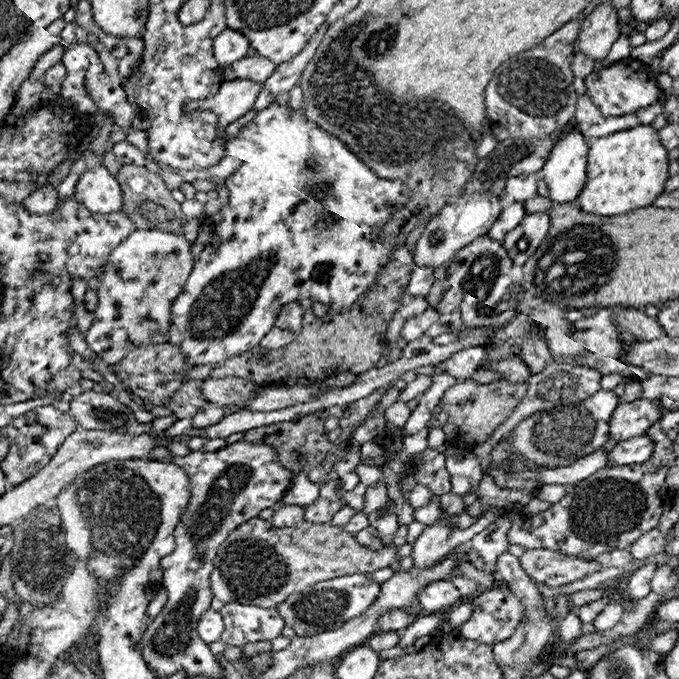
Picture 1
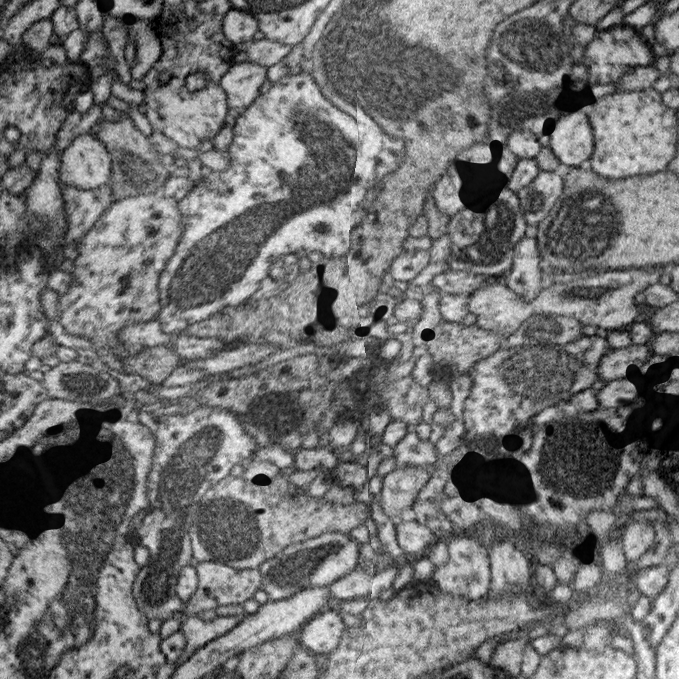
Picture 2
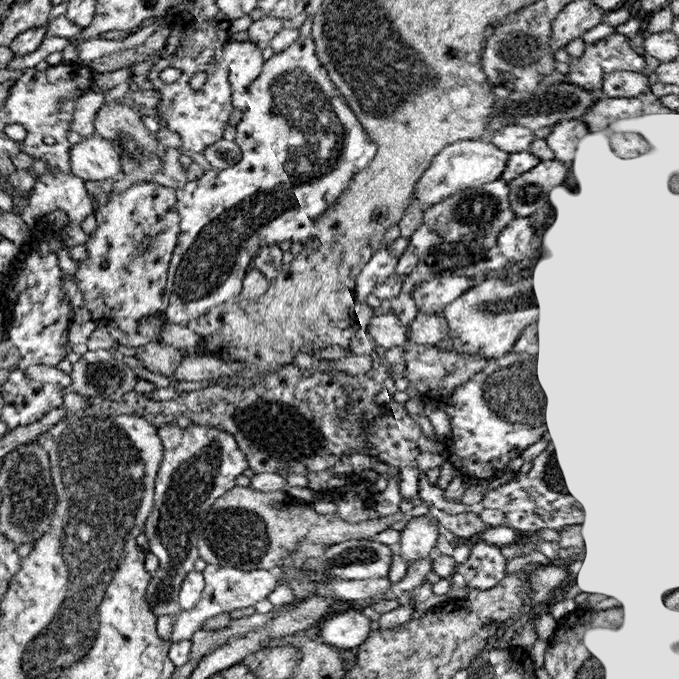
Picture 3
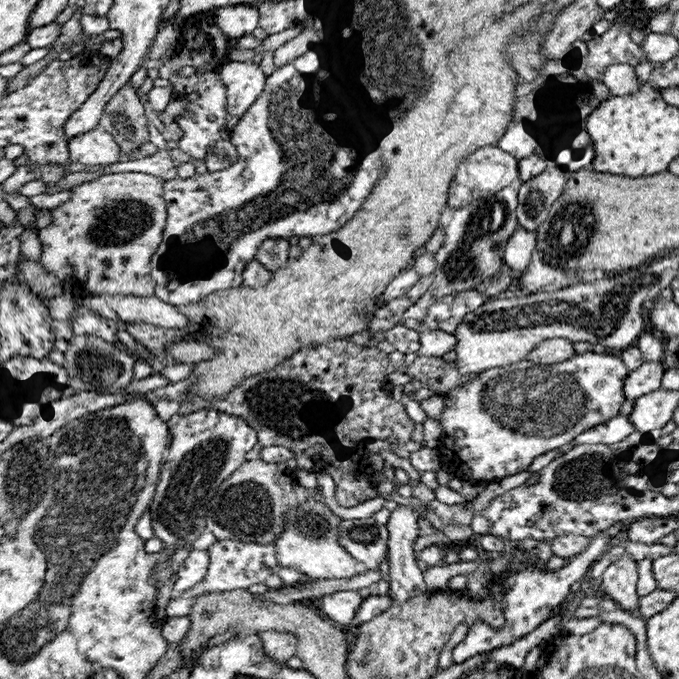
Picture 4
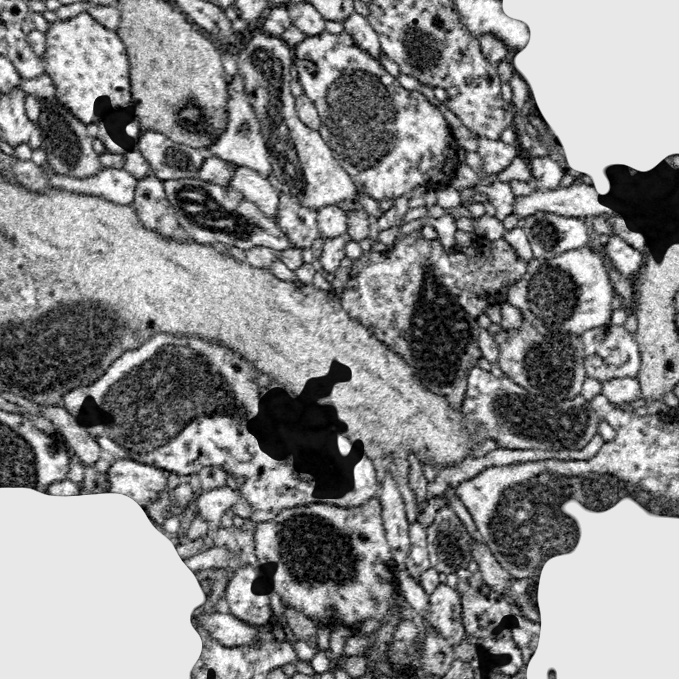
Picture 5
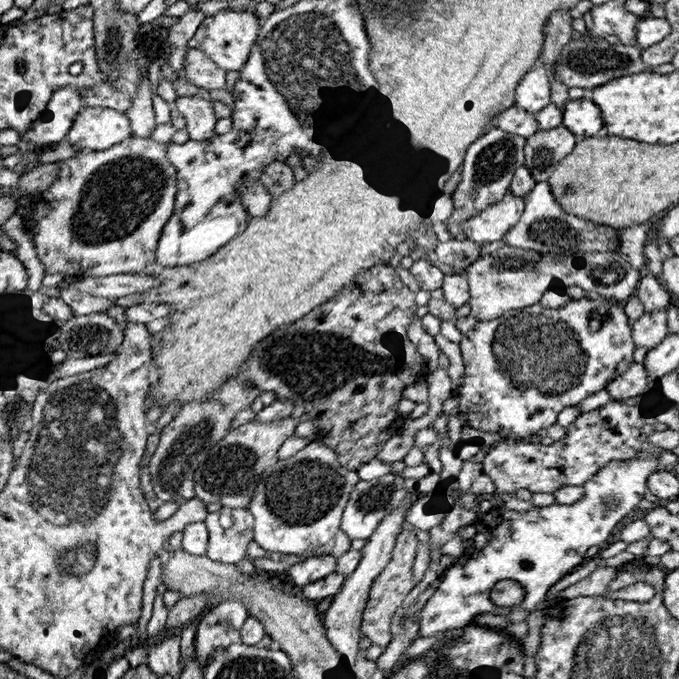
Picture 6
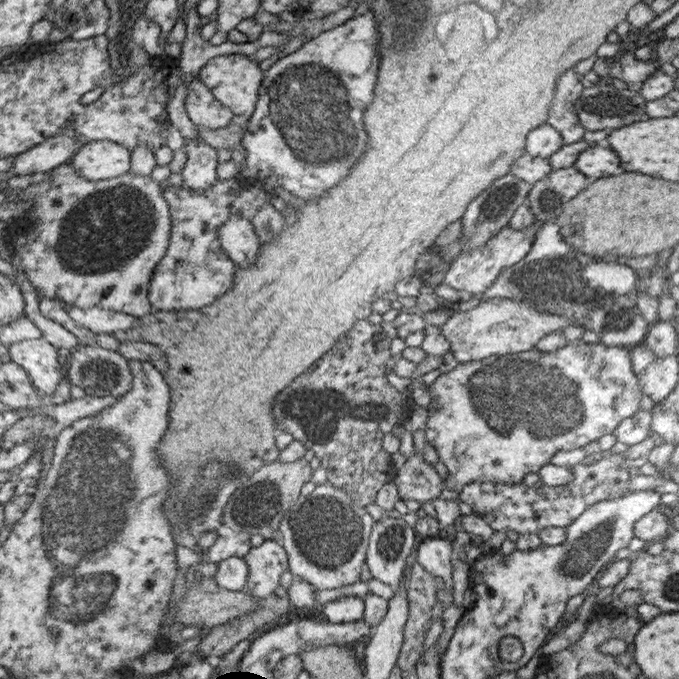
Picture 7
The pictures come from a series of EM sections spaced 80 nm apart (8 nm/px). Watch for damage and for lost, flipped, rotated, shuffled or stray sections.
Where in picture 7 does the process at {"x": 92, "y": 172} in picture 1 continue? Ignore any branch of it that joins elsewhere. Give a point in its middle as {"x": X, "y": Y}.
{"x": 99, "y": 162}

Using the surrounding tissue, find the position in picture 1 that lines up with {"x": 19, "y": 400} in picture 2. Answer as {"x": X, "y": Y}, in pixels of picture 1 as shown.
{"x": 49, "y": 435}

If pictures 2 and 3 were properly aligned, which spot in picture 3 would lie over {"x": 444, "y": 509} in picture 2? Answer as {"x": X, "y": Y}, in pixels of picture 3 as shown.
{"x": 456, "y": 523}

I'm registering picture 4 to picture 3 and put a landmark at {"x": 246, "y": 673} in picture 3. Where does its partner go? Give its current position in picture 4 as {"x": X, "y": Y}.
{"x": 250, "y": 649}

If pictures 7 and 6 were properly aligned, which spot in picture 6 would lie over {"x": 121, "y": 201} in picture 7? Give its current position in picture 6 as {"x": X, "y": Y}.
{"x": 131, "y": 169}

